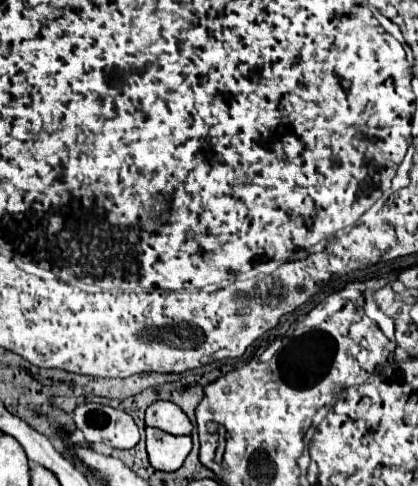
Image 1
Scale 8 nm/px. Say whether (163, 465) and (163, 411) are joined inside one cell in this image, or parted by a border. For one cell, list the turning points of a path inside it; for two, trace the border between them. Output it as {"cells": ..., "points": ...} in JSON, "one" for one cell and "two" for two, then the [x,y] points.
{"cells":"two","points":[[147,426],[156,429],[162,429],[162,431],[165,431],[166,433],[171,433],[173,436],[190,435]]}

